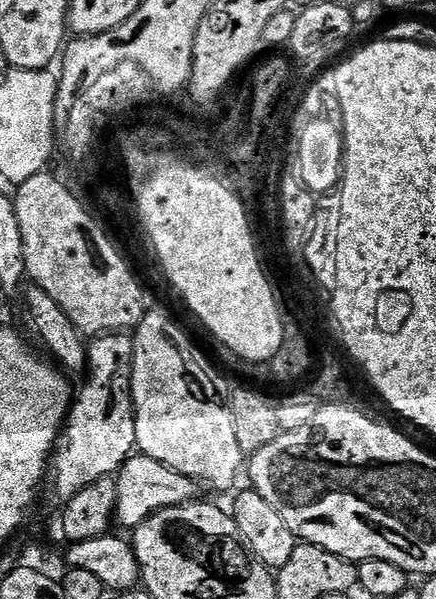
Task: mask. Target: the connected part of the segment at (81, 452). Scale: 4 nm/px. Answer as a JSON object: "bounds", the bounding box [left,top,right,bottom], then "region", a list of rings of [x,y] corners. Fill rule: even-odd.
{"bounds":[50,334,137,502],"region":[[[128,334],[97,336],[88,344],[84,385],[75,393],[68,421],[50,461],[52,492],[66,502],[90,482],[115,477],[129,456],[137,451],[136,414],[132,411],[132,363],[134,340]]]}

